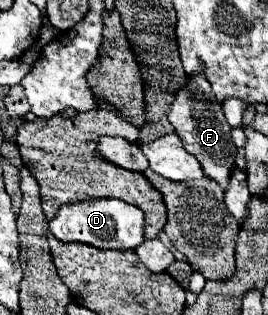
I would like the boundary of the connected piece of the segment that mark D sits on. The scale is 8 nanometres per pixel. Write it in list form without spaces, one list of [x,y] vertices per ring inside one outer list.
[[[116,198],[64,204],[56,218],[50,220],[50,232],[62,242],[84,242],[96,248],[136,250],[144,242],[144,212],[138,206]]]

